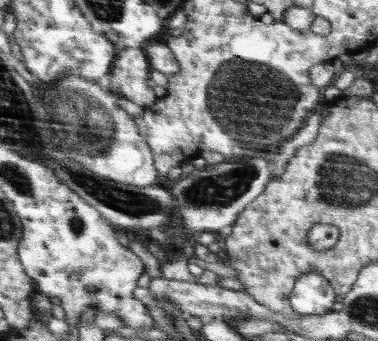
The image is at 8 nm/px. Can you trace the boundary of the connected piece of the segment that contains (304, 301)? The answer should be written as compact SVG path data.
M306 272L296 280L289 298L291 307L299 314L326 314L336 304L330 283L320 272Z

